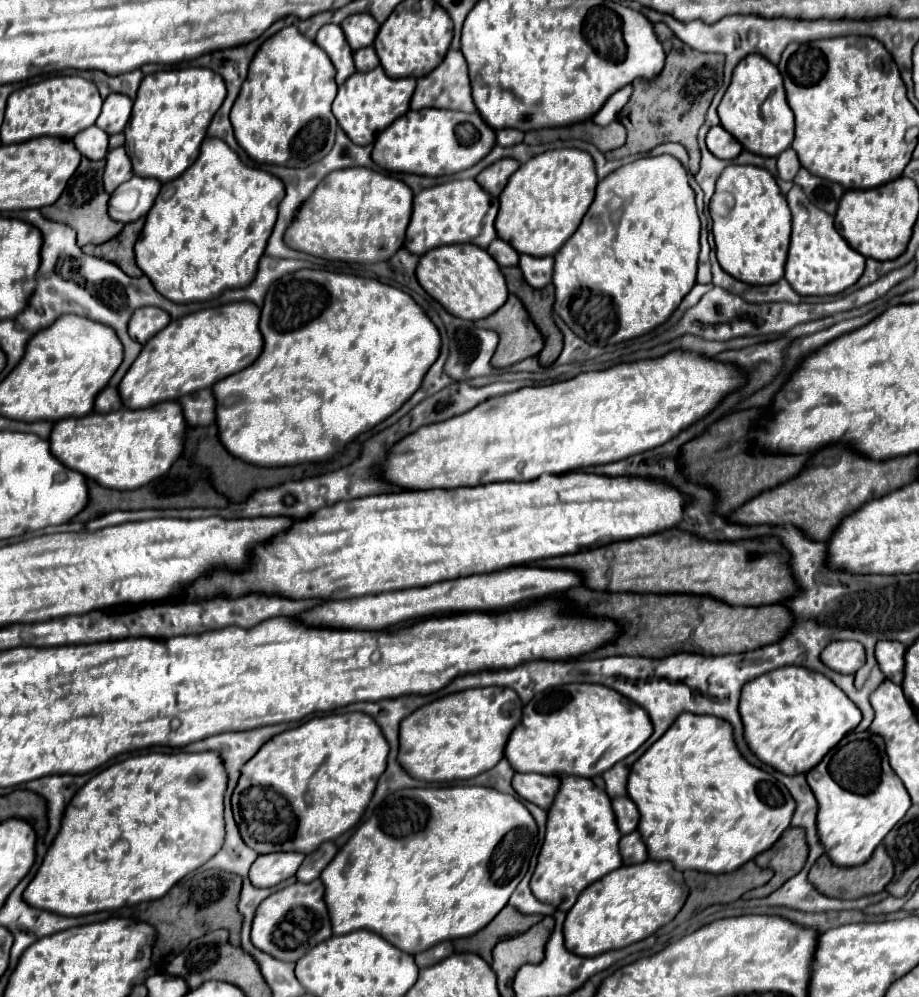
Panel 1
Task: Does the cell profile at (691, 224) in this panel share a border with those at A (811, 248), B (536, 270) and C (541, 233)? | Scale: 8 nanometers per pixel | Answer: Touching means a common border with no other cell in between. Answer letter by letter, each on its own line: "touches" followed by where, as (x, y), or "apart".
A: apart
B: touches (552, 269)
C: touches (580, 221)

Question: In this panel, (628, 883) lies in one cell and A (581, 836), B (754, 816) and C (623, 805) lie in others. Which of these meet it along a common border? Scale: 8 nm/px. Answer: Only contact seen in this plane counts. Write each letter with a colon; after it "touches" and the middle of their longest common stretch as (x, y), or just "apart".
A: touches (593, 883)
B: touches (667, 861)
C: apart

